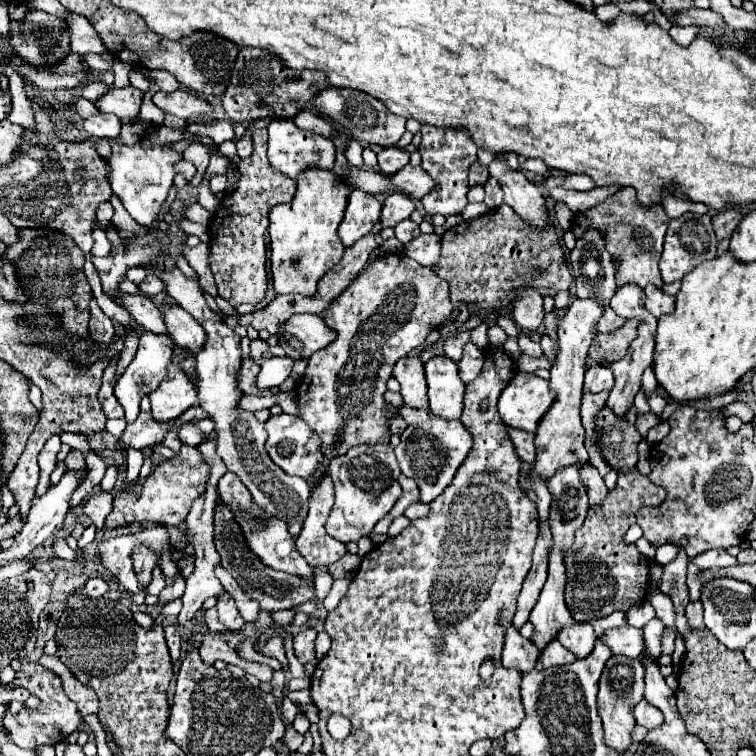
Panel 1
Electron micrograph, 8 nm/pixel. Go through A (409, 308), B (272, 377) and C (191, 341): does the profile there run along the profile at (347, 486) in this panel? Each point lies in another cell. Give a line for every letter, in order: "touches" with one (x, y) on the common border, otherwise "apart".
A: touches (360, 444)
B: apart
C: apart

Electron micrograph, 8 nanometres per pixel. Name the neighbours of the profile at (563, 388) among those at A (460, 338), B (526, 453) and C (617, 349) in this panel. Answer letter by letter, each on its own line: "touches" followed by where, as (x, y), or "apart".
A: apart
B: touches (534, 447)
C: touches (590, 346)

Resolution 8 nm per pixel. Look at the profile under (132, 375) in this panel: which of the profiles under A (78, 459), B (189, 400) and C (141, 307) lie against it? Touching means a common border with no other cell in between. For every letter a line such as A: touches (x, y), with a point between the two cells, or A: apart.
A: apart
B: touches (162, 380)
C: touches (158, 333)

